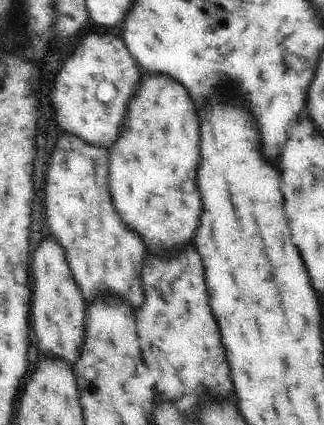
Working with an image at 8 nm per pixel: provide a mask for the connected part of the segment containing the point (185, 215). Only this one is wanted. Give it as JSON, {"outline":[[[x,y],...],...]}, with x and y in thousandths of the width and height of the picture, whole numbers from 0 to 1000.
{"outline":[[[441,176],[435,200],[417,224],[398,233],[398,252],[380,280],[373,318],[343,341],[336,369],[336,435],[349,478],[373,515],[441,553],[448,576],[472,595],[534,595],[596,567],[602,539],[620,506],[620,464],[608,449],[608,393],[620,379],[614,365],[614,275],[602,247],[559,195],[515,176]]]}

